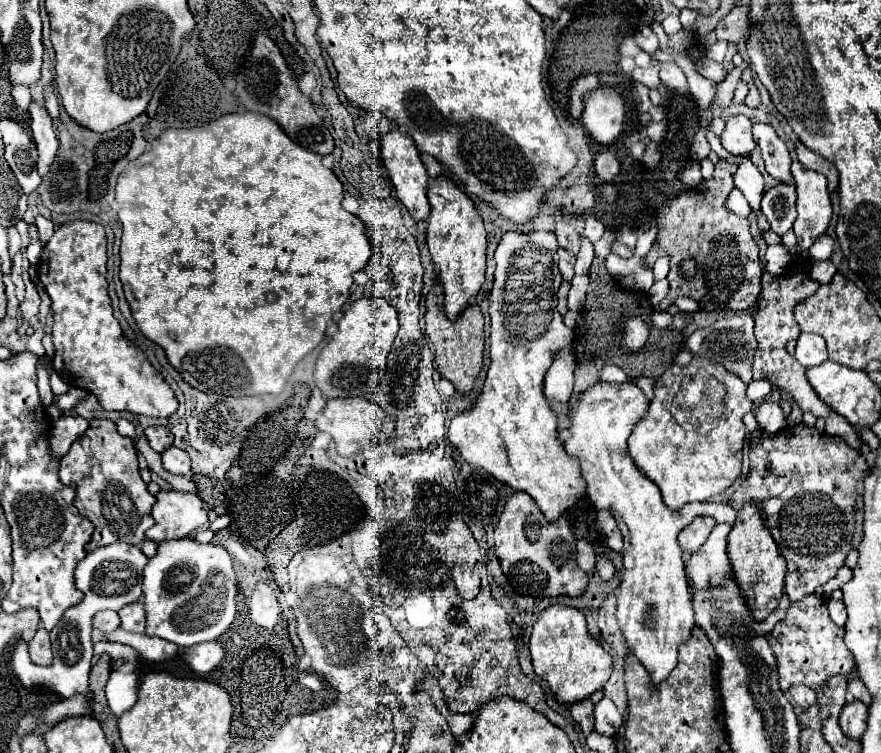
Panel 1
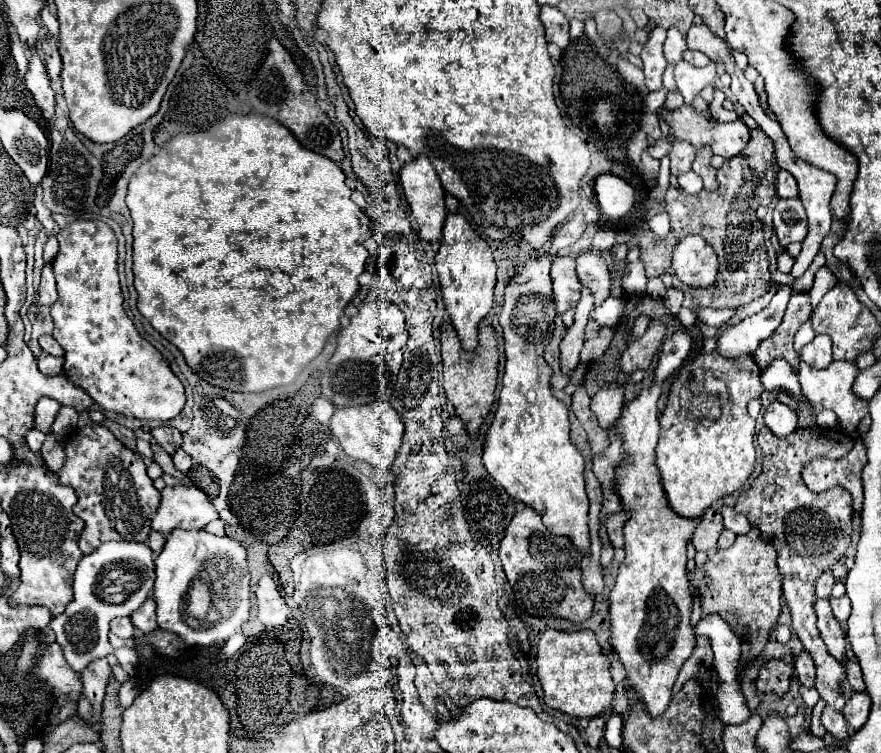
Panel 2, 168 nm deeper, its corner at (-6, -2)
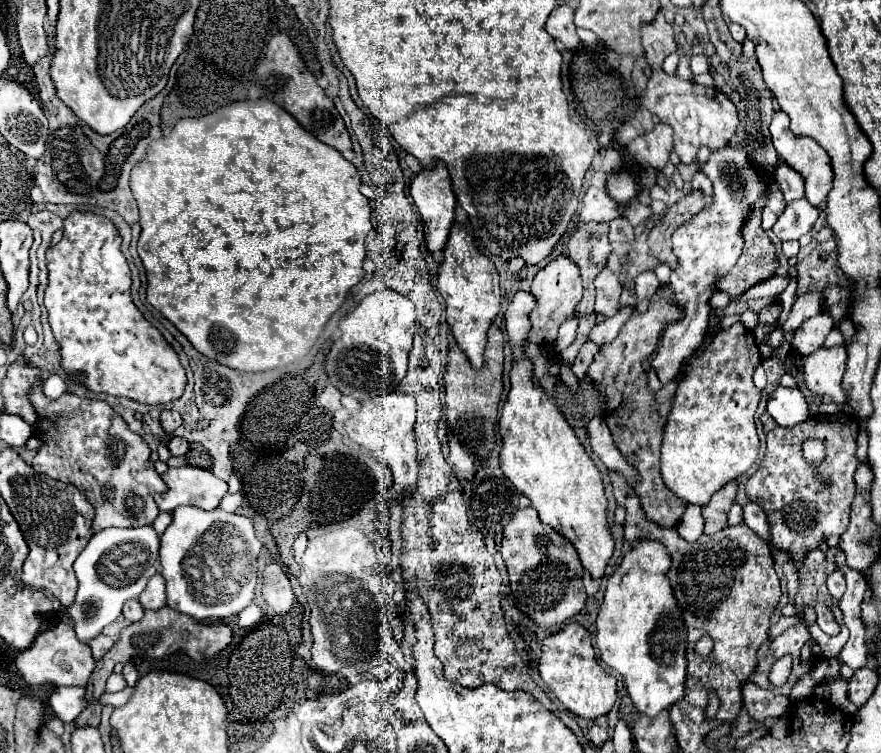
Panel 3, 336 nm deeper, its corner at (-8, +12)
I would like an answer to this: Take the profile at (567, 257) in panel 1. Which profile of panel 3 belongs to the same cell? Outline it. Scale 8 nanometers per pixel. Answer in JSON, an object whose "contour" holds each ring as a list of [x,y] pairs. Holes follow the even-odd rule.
{"contour":[[[563,254],[555,260],[551,260],[545,268],[541,268],[531,284],[531,294],[535,296],[535,310],[529,314],[531,318],[531,330],[529,330],[529,342],[539,344],[545,350],[551,350],[557,338],[557,330],[559,326],[569,320],[575,318],[575,306],[581,300],[583,294],[583,284],[581,284],[581,274],[577,274],[577,266],[573,266],[573,262],[569,262],[569,258]]]}

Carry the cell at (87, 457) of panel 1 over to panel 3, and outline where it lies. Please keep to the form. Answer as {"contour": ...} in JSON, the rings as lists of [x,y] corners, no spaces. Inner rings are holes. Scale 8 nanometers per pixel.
{"contour":[[[43,382],[29,390],[29,402],[37,412],[35,436],[41,440],[31,464],[33,470],[85,492],[95,506],[95,532],[109,526],[135,528],[153,524],[159,514],[153,496],[155,492],[165,492],[167,484],[149,460],[147,442],[131,432],[107,402],[79,398],[69,392],[57,400],[47,400]]]}

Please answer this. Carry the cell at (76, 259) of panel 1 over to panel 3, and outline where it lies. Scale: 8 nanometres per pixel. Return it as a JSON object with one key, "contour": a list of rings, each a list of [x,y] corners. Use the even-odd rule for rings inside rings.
{"contour":[[[71,212],[67,218],[65,218],[65,228],[63,228],[63,238],[51,246],[47,250],[47,270],[49,270],[49,284],[47,284],[47,290],[45,290],[45,306],[47,306],[47,312],[49,312],[49,324],[51,324],[51,332],[53,332],[53,338],[59,346],[59,356],[61,356],[61,368],[71,376],[71,374],[77,374],[77,380],[93,390],[93,392],[103,392],[103,394],[113,394],[113,396],[125,396],[125,398],[131,398],[135,402],[143,402],[143,404],[167,404],[171,400],[177,400],[183,396],[183,390],[185,390],[185,384],[187,384],[187,378],[185,378],[185,370],[179,362],[179,356],[177,352],[167,344],[167,340],[163,338],[163,334],[153,326],[149,324],[143,314],[137,310],[137,306],[133,304],[131,300],[131,270],[129,270],[129,264],[121,252],[121,236],[119,236],[119,230],[115,228],[115,224],[111,220],[107,220],[105,216],[97,216],[93,212]]]}

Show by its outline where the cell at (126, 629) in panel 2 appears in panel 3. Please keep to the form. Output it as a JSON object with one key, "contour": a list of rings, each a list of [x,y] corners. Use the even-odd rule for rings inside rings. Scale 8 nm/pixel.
{"contour":[[[129,600],[129,602],[125,602],[125,606],[123,606],[123,616],[129,620],[129,622],[137,622],[137,620],[141,620],[143,618],[143,606],[139,604],[139,600]]]}

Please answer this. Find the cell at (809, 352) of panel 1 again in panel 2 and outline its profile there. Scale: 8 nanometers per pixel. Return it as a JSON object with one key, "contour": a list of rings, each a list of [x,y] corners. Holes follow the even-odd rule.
{"contour":[[[817,334],[807,346],[803,346],[801,358],[803,358],[803,362],[807,362],[813,368],[827,368],[833,362],[831,338]]]}

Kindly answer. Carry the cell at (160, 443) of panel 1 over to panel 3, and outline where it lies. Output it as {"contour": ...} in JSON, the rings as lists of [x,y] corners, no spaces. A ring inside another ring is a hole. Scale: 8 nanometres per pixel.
{"contour":[[[163,410],[161,412],[161,426],[167,434],[173,434],[179,426],[181,426],[181,416],[179,412],[173,412],[173,410]]]}

